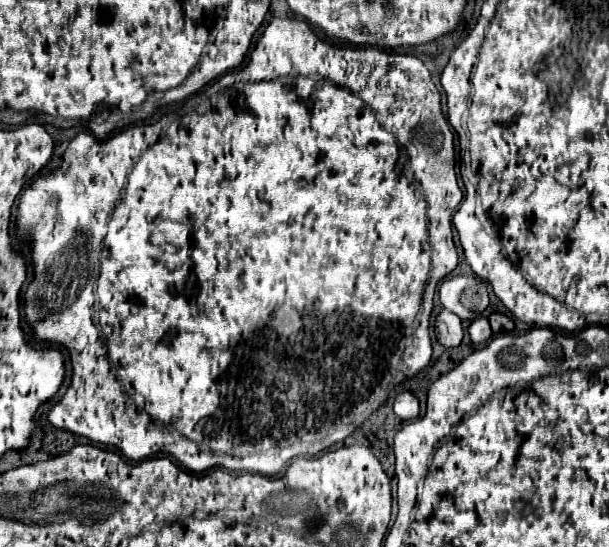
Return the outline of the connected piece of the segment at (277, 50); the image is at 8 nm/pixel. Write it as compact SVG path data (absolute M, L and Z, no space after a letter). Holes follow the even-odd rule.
M273 18L266 30L260 34L256 46L250 52L247 69L243 75L243 82L248 84L234 84L234 86L228 86L226 90L218 90L218 94L210 94L210 98L202 98L202 94L198 96L192 96L190 100L186 100L182 106L178 106L176 112L170 112L170 114L164 114L158 122L154 124L144 124L144 126L130 126L128 130L116 134L116 136L106 136L106 138L96 138L94 134L90 132L80 132L68 146L68 150L64 152L64 168L56 168L52 170L50 174L46 176L40 176L38 180L34 180L20 196L20 204L18 204L18 218L16 218L16 238L20 244L26 244L30 248L30 254L32 254L32 266L34 266L34 278L32 282L28 284L26 288L26 294L24 294L24 314L26 314L26 320L28 320L28 326L32 328L34 332L34 340L42 340L42 342L48 342L48 344L60 344L68 350L68 356L70 356L70 364L72 364L72 378L70 378L70 386L66 390L66 394L62 396L62 400L58 400L56 404L50 406L48 410L48 420L54 428L60 428L60 430L68 430L72 434L80 434L80 436L86 436L88 440L92 442L100 442L100 444L112 444L114 448L118 448L126 458L130 460L146 460L146 458L152 458L154 454L166 454L174 460L178 460L182 466L186 466L188 470L192 472L206 472L206 470L212 470L214 466L218 468L228 468L228 470L242 470L242 472L258 472L258 474L268 474L268 476L276 476L278 472L284 470L284 466L288 464L288 460L296 458L296 456L316 456L318 452L326 450L328 446L341 442L344 438L348 438L364 420L368 420L388 398L390 394L390 382L396 374L396 364L394 364L394 358L400 354L402 350L402 344L404 340L412 334L414 330L414 322L416 322L416 316L420 314L420 308L422 308L422 314L420 314L420 326L416 328L416 336L414 336L414 348L412 348L412 356L404 362L404 370L402 370L402 378L398 380L404 380L404 378L412 378L416 374L420 374L428 364L430 364L430 358L432 358L432 344L430 344L430 312L432 312L432 298L434 298L434 288L438 286L438 282L442 282L442 278L446 278L456 266L458 266L458 252L456 252L456 246L454 246L454 236L452 236L452 216L456 212L456 208L460 206L464 194L458 186L458 178L456 178L456 150L454 150L454 134L450 130L450 124L448 120L444 118L442 114L442 102L440 102L440 92L438 88L434 86L432 78L430 78L430 72L428 68L422 64L420 58L410 54L396 53L393 50L382 50L382 48L372 47L370 48L342 48L342 46L332 46L324 40L318 40L316 34L308 22L304 20L294 20L294 18ZM338 84L346 84L350 90L338 86ZM396 140L400 142L400 146L404 148L404 152L410 156L410 166L412 166L412 172L410 170L400 170L398 162L398 144ZM424 288L426 288L426 302L422 306L422 294L424 294Z

